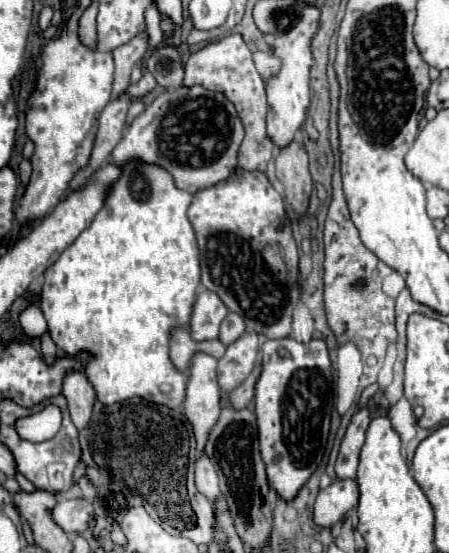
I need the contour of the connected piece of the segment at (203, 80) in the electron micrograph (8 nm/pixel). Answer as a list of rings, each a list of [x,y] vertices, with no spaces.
[[[230,34],[224,36],[222,40],[208,42],[204,48],[198,52],[190,54],[186,62],[186,76],[184,76],[184,86],[202,86],[206,90],[222,92],[238,110],[238,116],[246,128],[244,142],[238,152],[238,166],[242,170],[260,170],[266,172],[268,162],[274,156],[274,142],[266,134],[266,92],[264,92],[264,80],[258,74],[254,62],[252,62],[252,52],[248,50],[244,38],[240,34]]]

